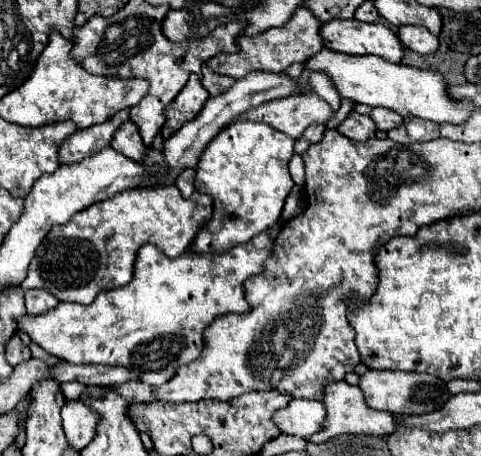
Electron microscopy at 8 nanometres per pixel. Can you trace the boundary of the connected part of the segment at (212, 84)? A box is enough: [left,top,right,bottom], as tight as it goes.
[202,62,234,96]

